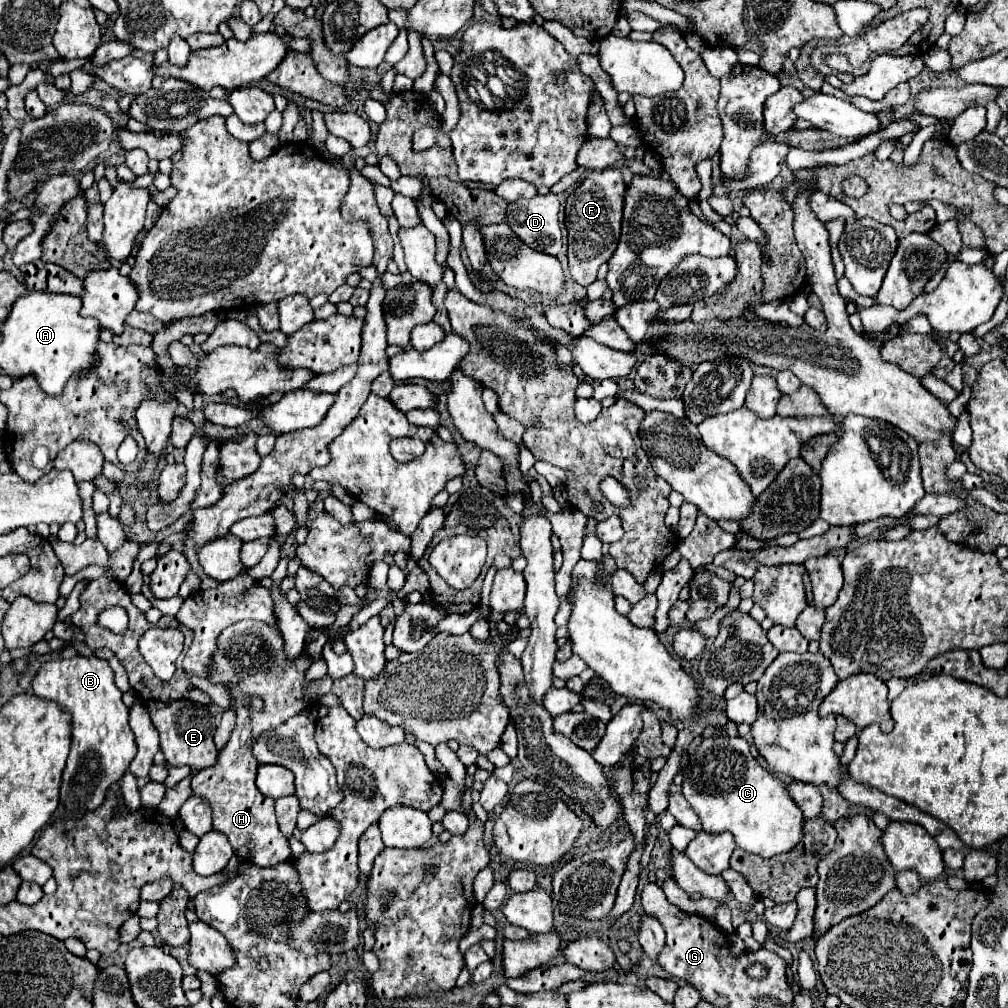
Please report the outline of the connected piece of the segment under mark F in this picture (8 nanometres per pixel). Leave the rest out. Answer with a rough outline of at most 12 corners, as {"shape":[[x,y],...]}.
{"shape":[[592,171],[566,203],[572,279],[588,287],[620,239],[626,185]]}

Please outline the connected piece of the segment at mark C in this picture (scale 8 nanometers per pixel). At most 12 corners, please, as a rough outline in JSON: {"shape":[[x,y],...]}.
{"shape":[[744,737],[702,739],[682,793],[764,859],[804,839],[788,785]]}

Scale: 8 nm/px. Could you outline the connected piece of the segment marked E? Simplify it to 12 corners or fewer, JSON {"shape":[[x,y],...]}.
{"shape":[[192,701],[148,703],[172,767],[216,765],[216,719]]}

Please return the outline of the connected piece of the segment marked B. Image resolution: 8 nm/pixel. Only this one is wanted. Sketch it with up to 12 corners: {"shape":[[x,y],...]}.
{"shape":[[98,657],[46,661],[34,695],[72,715],[60,803],[98,809],[136,757]]}

